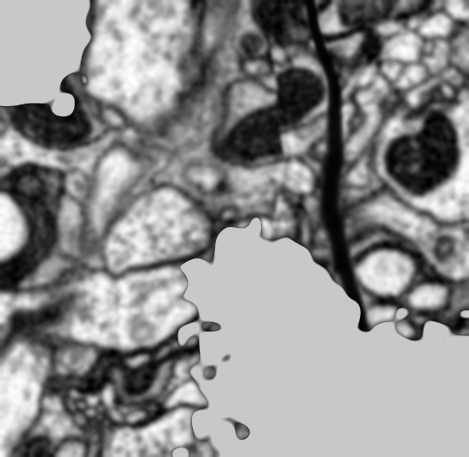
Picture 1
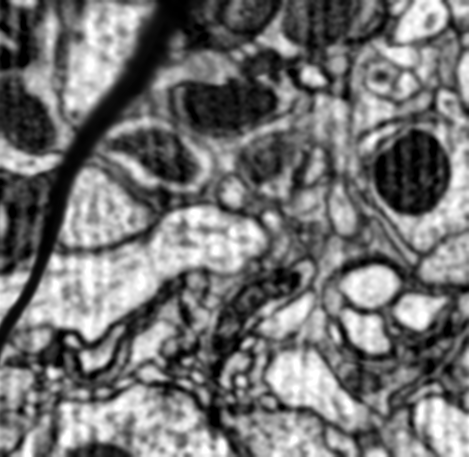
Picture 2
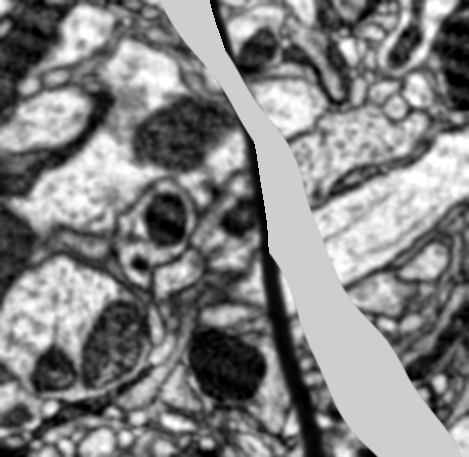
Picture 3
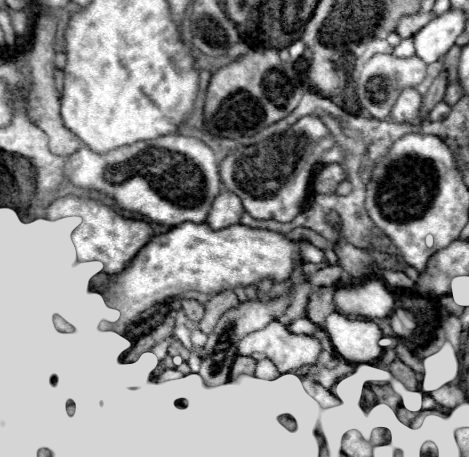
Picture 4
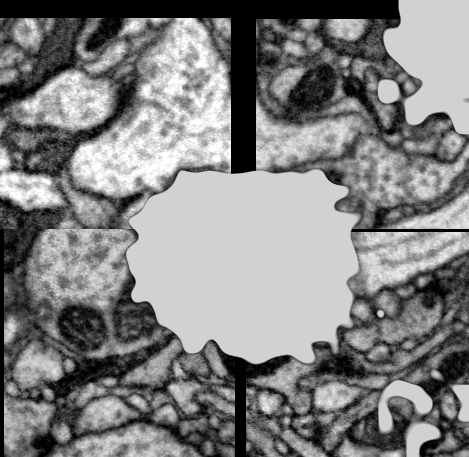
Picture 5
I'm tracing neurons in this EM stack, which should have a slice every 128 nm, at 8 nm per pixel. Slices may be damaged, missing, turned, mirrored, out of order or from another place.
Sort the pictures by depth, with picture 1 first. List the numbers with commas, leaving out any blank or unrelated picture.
1, 2, 4, 5, 3

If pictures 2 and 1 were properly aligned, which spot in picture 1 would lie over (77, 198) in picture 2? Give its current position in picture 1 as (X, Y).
(127, 226)

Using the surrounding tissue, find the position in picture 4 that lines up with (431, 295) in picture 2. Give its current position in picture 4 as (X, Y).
(421, 305)

